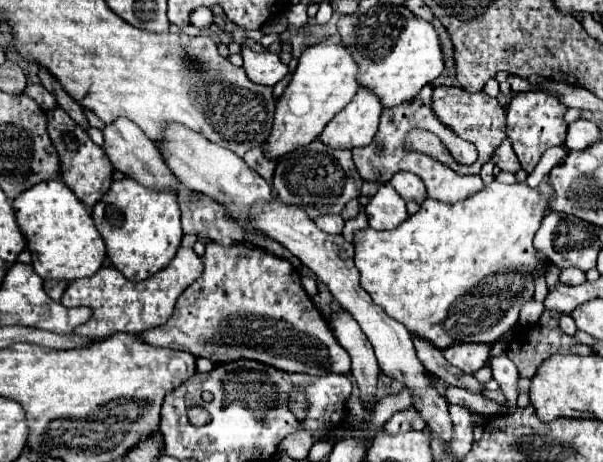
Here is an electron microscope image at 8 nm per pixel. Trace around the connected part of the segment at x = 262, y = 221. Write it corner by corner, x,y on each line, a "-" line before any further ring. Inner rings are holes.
274,199
270,203
258,203
258,205
254,205
252,211
254,211
254,217
256,217
258,229
262,229
274,241
284,245
294,257
298,257
306,267
310,267
318,275
318,279
322,279
328,285
334,299
358,321
364,335
370,339
370,343
376,351
376,359
380,363
382,373
386,373
388,377
404,383
406,387
410,387
414,391
414,397
416,397
414,407
422,413
428,427
432,431
436,431
444,441
448,441
450,431
452,431
452,423
450,423
450,417
448,417
448,401
444,397
440,397
430,387
430,379
426,375
426,369
422,367
420,359
416,357
416,349
414,349
410,331
402,323
388,317
378,305
372,303
370,295
364,289
360,289
358,269
354,267
354,245
344,241
342,235
322,233
314,225
314,221
310,221
306,217
304,209
298,209
294,205
284,205
278,199

